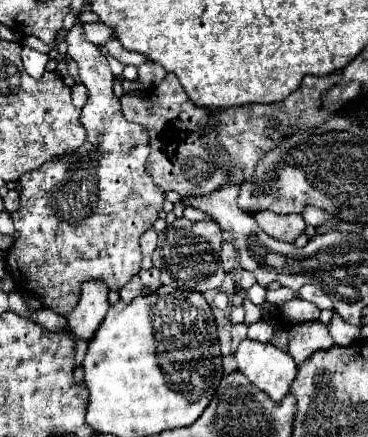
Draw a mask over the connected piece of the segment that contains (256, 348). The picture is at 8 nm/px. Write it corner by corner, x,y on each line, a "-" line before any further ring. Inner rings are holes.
243,339
237,345
235,357
239,371
273,401
281,401
289,393
289,385
297,373
297,365
289,353
273,343

